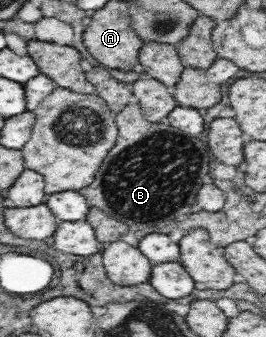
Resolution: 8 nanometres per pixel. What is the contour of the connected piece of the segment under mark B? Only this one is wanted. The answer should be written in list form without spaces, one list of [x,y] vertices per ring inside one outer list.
[[[136,100],[131,101],[120,113],[115,114],[116,127],[118,128],[118,141],[110,149],[108,157],[104,159],[100,171],[96,173],[94,183],[83,187],[79,192],[86,198],[91,208],[101,209],[110,217],[134,227],[143,234],[148,230],[170,232],[174,229],[176,221],[182,215],[188,215],[192,203],[197,201],[196,195],[202,184],[212,184],[213,179],[208,175],[208,147],[202,139],[184,135],[180,129],[172,129],[172,147],[168,147],[168,123],[160,121],[152,123],[142,113],[142,108]]]

